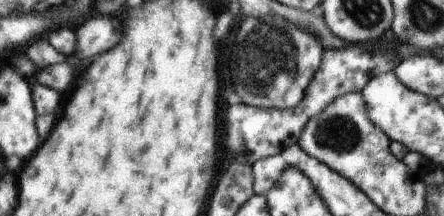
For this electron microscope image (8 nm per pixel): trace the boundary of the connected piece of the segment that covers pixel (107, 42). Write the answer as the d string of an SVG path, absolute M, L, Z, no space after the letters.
M94 16L88 22L84 22L78 30L78 52L76 56L94 58L102 52L108 52L112 46L116 46L122 38L122 24L118 18L110 16Z

